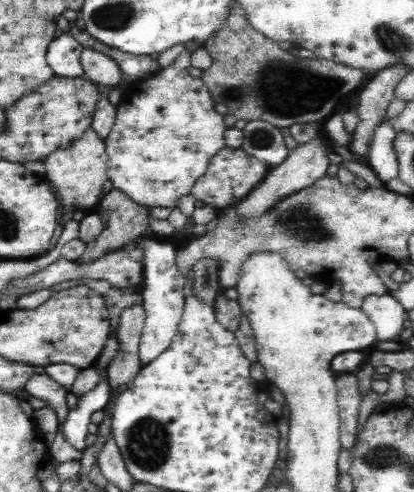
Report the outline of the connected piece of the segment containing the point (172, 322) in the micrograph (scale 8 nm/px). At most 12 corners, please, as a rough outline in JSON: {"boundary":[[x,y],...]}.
{"boundary":[[146,234],[143,368],[169,347],[184,310],[177,248]]}

